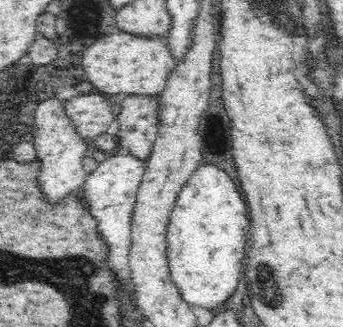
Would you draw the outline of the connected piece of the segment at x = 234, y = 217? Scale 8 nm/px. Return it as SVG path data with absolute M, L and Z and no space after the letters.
M201 159L177 193L170 212L165 238L173 283L191 306L217 308L231 298L239 283L247 228L243 194L223 168Z

